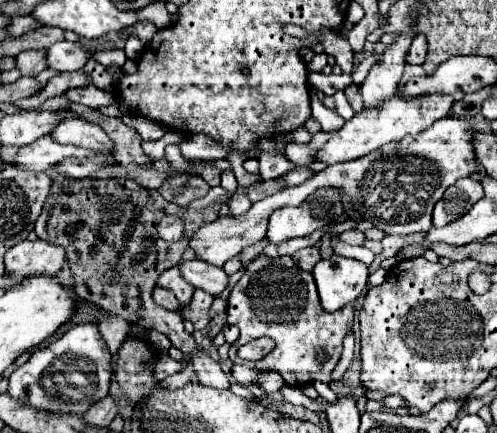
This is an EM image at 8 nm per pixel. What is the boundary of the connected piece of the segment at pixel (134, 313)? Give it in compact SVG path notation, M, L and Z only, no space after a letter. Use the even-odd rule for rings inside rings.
M113 178L69 180L63 188L65 192L61 194L61 200L57 200L57 208L49 208L49 212L43 210L37 218L35 234L49 244L65 248L67 262L75 280L75 294L105 308L111 314L125 318L131 324L163 332L169 336L173 346L177 346L193 360L199 384L227 390L231 386L229 376L215 360L201 352L193 336L185 332L179 312L157 308L157 304L153 304L151 292L155 288L153 280L157 280L163 270L173 268L177 260L183 258L185 240L189 240L189 236L193 236L201 224L217 220L221 206L233 194L221 186L215 186L203 198L193 200L187 206L177 206L167 202L159 192L145 192L143 188L127 190ZM167 214L177 214L185 224L185 236L173 244L161 240L157 234L157 224Z

